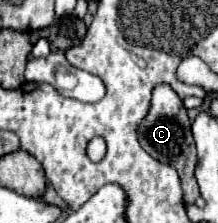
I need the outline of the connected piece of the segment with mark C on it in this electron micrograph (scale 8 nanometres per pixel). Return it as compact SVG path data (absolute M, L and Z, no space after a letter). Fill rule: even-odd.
M161 84L153 90L151 110L139 126L139 142L155 160L159 160L163 164L169 164L179 172L185 204L195 204L195 200L199 198L199 186L195 184L197 154L195 154L195 148L191 148L193 146L193 136L191 136L191 128L189 128L189 118L187 118L187 110L183 108L177 94L165 84ZM191 156L195 156L195 160L191 160Z

